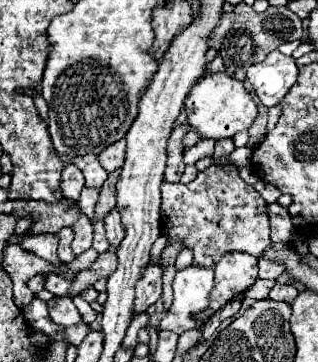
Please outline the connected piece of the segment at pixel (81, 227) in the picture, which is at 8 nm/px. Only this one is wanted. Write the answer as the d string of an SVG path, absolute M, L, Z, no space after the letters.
M81 217L75 225L73 225L73 231L75 231L75 241L73 241L73 253L79 255L83 253L85 249L91 247L91 239L93 239L93 225L89 223L87 217Z

